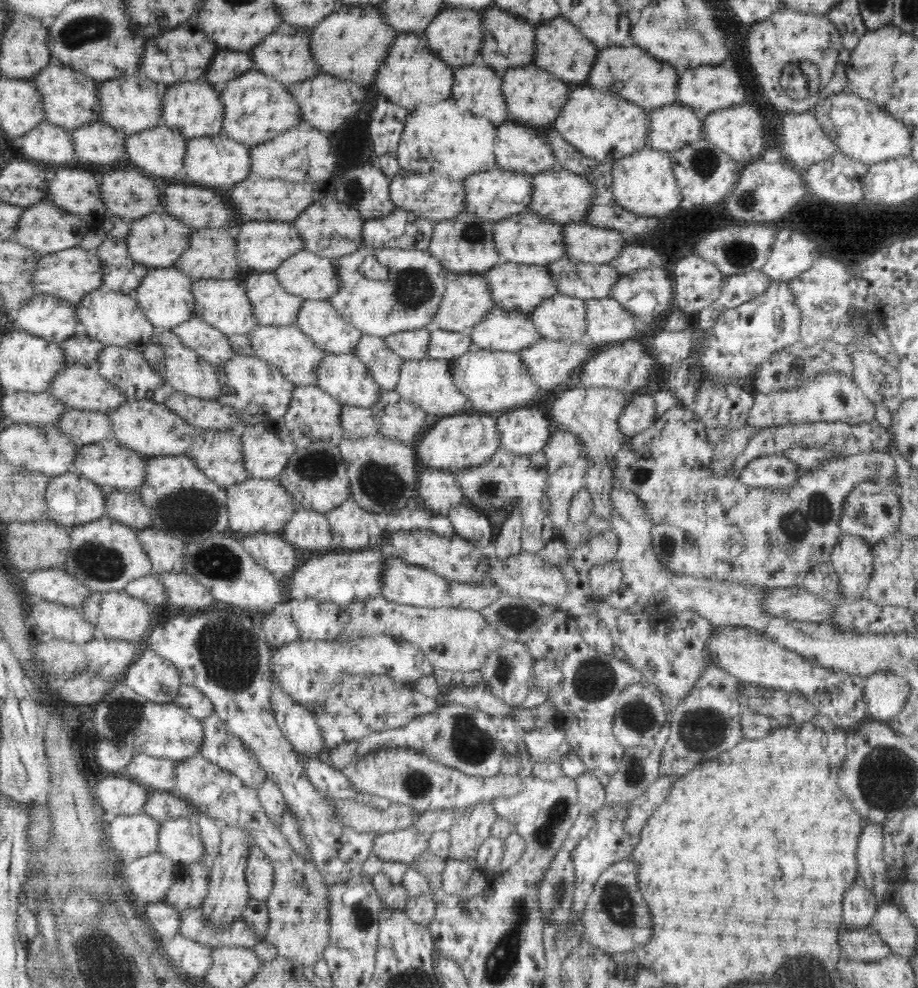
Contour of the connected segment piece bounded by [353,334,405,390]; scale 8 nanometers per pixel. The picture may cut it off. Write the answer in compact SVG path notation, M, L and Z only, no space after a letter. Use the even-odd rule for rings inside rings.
M363 334L353 354L366 365L378 386L396 390L401 366L405 360L386 345L383 337Z

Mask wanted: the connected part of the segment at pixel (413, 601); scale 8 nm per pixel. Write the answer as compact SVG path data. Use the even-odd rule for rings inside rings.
M391 555L390 558L384 560L384 566L382 566L381 598L386 598L387 602L434 608L434 606L445 604L442 598L447 596L449 582L449 580L436 574L433 570L418 565L410 565Z

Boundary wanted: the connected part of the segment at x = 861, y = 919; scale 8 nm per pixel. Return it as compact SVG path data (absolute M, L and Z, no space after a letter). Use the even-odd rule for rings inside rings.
M854 884L844 894L844 928L868 927L871 925L879 905L866 886Z

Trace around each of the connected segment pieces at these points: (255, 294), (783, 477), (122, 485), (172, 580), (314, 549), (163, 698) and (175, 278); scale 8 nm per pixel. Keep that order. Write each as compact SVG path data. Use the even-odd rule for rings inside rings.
M250 272L242 280L258 325L295 325L304 300L286 292L280 286L276 273Z
M783 454L760 456L741 471L739 483L752 489L784 489L794 487L801 471Z
M112 438L90 445L79 446L78 456L75 456L74 460L71 471L107 490L137 492L143 486L147 476L146 464L144 463L146 456L129 450Z
M182 572L159 573L158 579L162 581L168 593L168 606L211 606L208 600L208 590L194 577Z
M310 508L294 512L280 534L302 556L333 550L333 537L326 514Z
M146 646L142 656L127 668L123 682L133 692L158 704L174 702L183 685L177 668L166 657Z
M174 266L158 269L151 268L150 272L147 272L146 278L134 290L133 296L138 301L150 324L156 330L172 330L175 326L182 324L191 317L192 308L195 308L194 297L192 297L193 280L194 278L190 277L190 275L176 269ZM182 310L184 310L186 318L178 316L178 314L182 314Z

